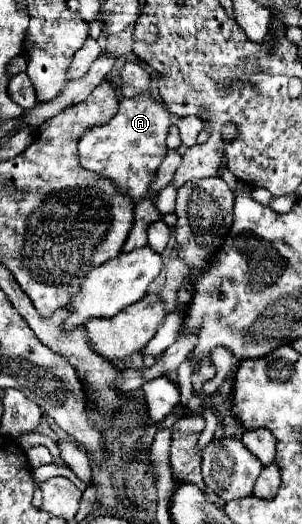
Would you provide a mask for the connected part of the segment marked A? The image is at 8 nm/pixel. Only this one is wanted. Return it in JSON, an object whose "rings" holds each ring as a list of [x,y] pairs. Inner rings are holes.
{"rings":[[[149,95],[133,97],[133,99],[121,99],[119,113],[105,125],[89,129],[81,141],[79,141],[79,157],[81,165],[85,169],[103,173],[105,177],[113,179],[121,189],[133,197],[133,201],[139,201],[147,195],[149,183],[153,181],[153,175],[163,161],[167,153],[165,137],[171,127],[169,113],[165,107],[161,107],[155,99]]]}

